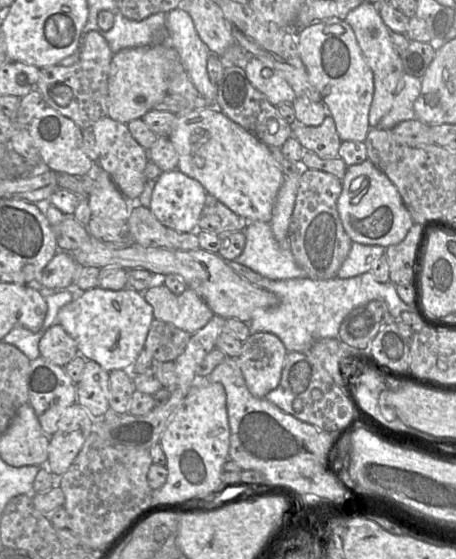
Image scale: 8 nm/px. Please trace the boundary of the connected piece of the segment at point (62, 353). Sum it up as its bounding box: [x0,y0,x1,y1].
[39,323,77,367]

